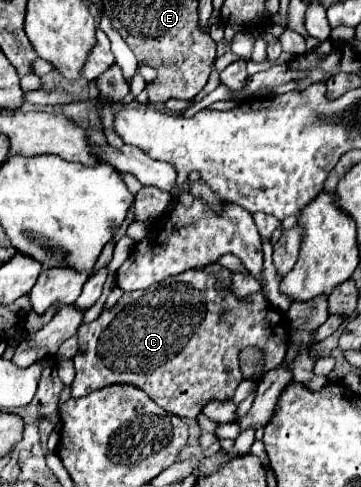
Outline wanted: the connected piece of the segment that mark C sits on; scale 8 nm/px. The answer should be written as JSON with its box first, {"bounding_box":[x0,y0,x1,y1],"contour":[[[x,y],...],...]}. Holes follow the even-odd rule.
{"bounding_box":[71,263,289,417],"contour":[[[211,263],[203,269],[189,269],[185,273],[173,275],[165,279],[163,283],[155,283],[155,287],[143,289],[143,291],[127,291],[117,301],[115,307],[103,311],[95,321],[83,323],[77,331],[79,349],[73,357],[75,363],[75,381],[71,385],[71,397],[83,397],[89,391],[115,385],[115,383],[133,383],[135,387],[143,389],[157,405],[161,405],[165,411],[175,413],[179,417],[197,417],[205,401],[217,399],[217,401],[229,401],[237,389],[237,385],[243,381],[241,373],[241,361],[239,353],[245,347],[257,347],[263,351],[263,373],[277,367],[287,351],[289,343],[289,319],[269,319],[271,315],[271,303],[267,297],[257,291],[247,299],[237,299],[231,291],[231,271],[223,267],[221,263]],[[217,283],[223,285],[225,297],[219,297]],[[223,309],[229,311],[227,319],[231,319],[231,311],[239,317],[237,327],[229,327],[229,323],[219,325],[219,315]]]}

